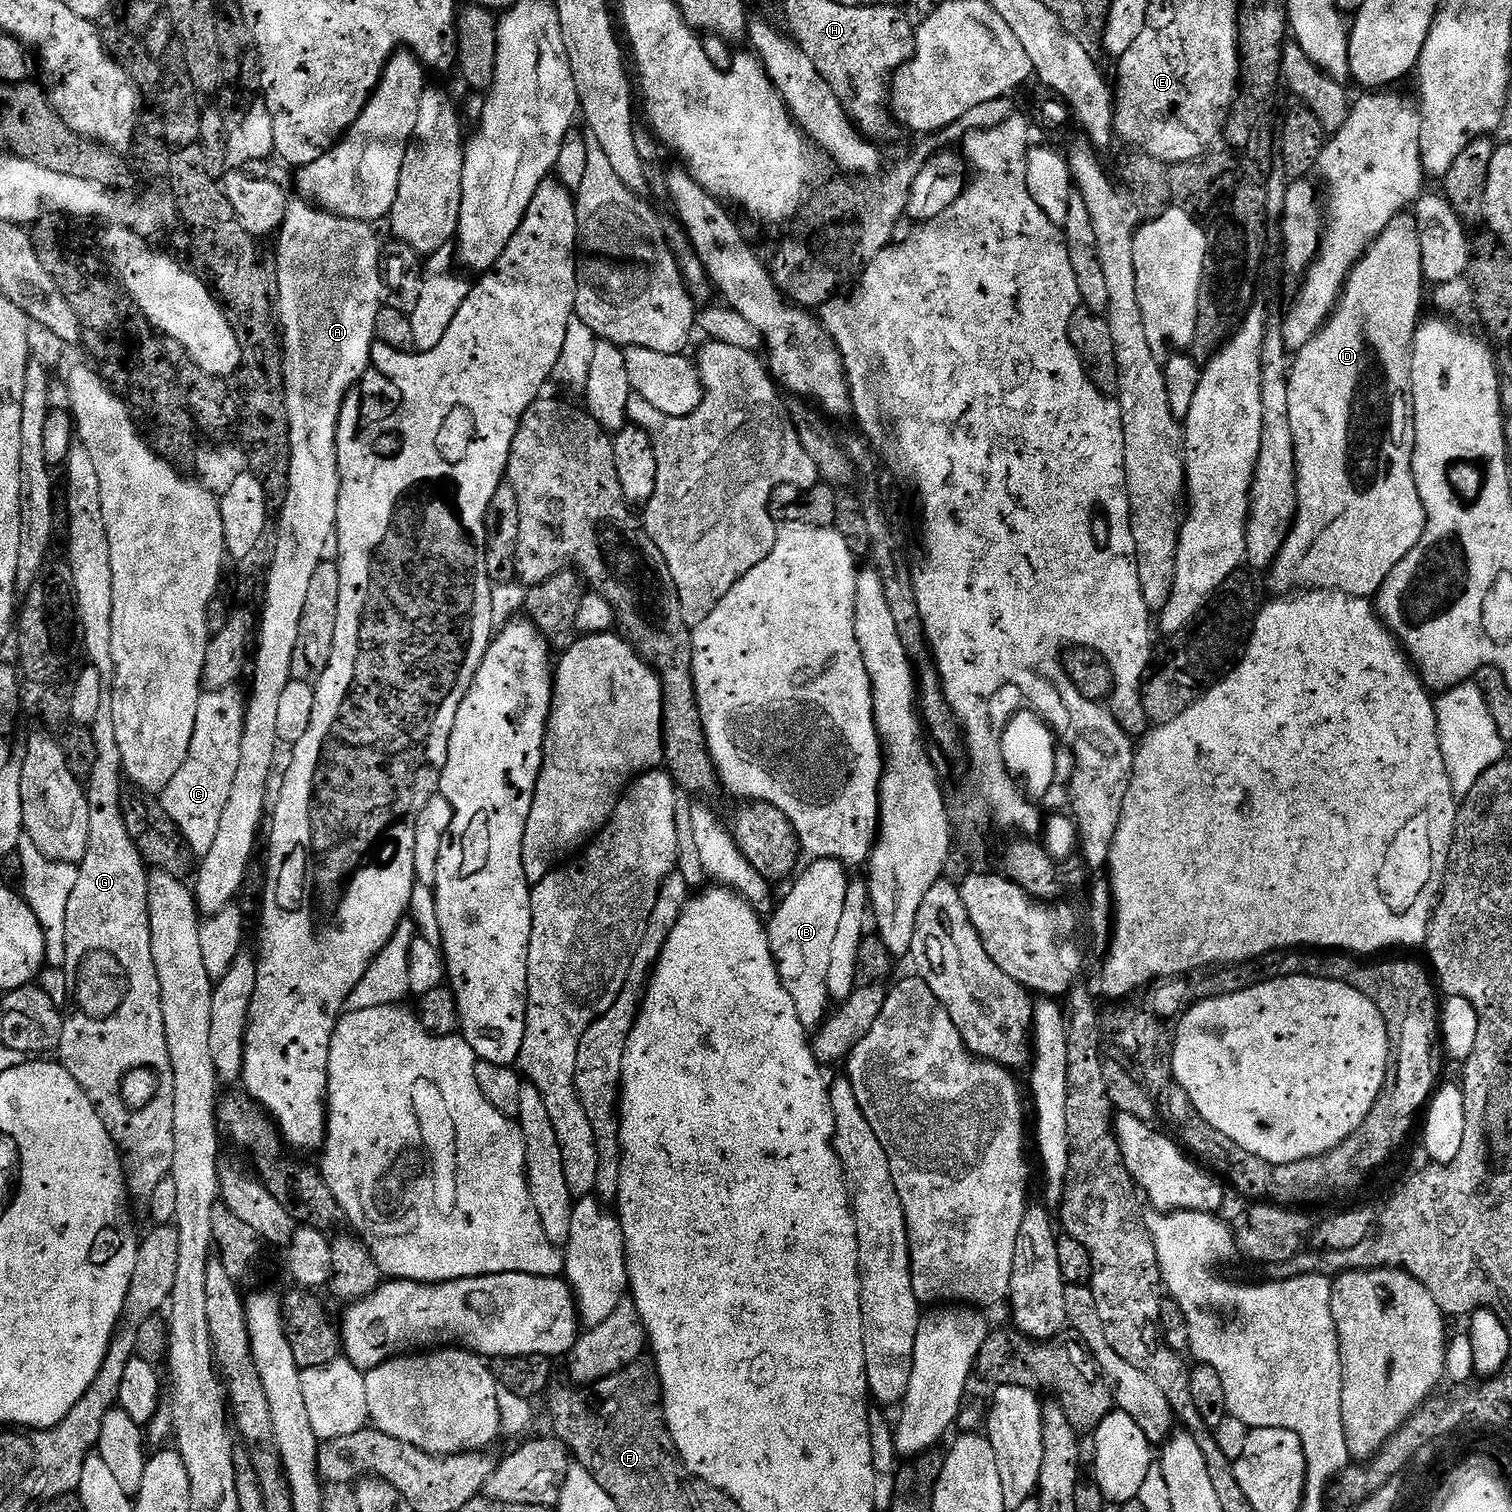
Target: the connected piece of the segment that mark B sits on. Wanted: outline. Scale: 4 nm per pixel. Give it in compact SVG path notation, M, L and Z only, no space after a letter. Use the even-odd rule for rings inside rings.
M815 860L809 865L804 873L803 871L799 873L800 881L789 890L788 897L781 904L779 901L778 907L771 913L772 924L770 920L767 929L768 941L772 944L772 955L775 956L780 969L780 979L784 989L794 998L798 1018L805 1030L816 1030L824 1023L830 1008L826 976L830 970L834 938L837 937L838 926L842 921L842 910L846 905L850 878L849 869L839 860Z

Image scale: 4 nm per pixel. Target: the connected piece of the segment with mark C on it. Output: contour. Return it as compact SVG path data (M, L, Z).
M236 686L217 688L201 695L190 754L182 770L178 770L178 774L162 793L169 818L178 827L184 828L185 834L192 839L193 846L201 850L212 846L222 810L226 810L226 802L234 786L234 774L238 774L238 762L242 758L246 696L238 689Z

